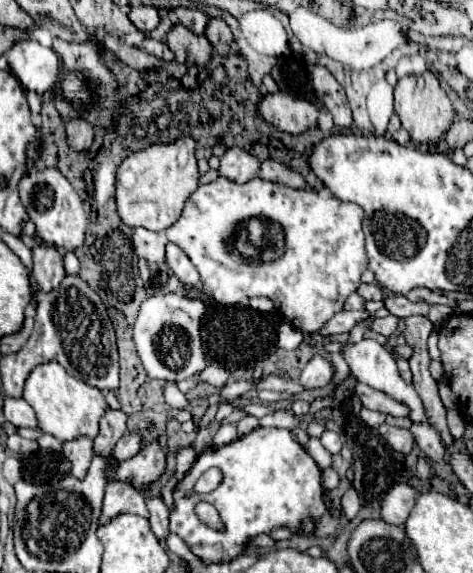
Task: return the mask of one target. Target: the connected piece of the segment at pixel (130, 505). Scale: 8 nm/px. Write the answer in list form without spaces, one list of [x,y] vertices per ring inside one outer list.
[[[109,479],[107,487],[105,487],[105,501],[103,501],[103,513],[101,513],[99,523],[103,525],[119,513],[135,513],[135,515],[143,515],[147,519],[145,499],[131,483],[125,483],[119,479]]]

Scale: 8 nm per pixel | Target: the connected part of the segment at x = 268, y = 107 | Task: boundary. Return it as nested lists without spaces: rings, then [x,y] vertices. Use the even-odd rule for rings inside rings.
[[[289,93],[265,95],[259,103],[259,115],[275,125],[279,131],[301,135],[317,127],[319,109],[313,102],[298,98]]]

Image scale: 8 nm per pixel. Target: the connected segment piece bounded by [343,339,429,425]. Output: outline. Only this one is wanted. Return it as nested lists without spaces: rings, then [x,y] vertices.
[[[363,339],[363,341],[357,343],[357,345],[345,343],[345,345],[343,345],[343,355],[345,355],[347,363],[351,365],[353,375],[357,377],[357,381],[361,381],[361,383],[373,387],[375,391],[381,391],[381,393],[393,397],[393,399],[399,401],[399,403],[403,403],[403,405],[409,409],[409,419],[411,419],[413,423],[429,425],[429,419],[427,419],[427,411],[425,411],[425,407],[423,407],[423,401],[419,399],[419,395],[415,395],[415,389],[411,387],[411,383],[407,383],[407,381],[401,377],[401,373],[399,373],[399,369],[397,369],[397,363],[395,363],[393,357],[389,355],[389,351],[385,351],[377,341],[373,341],[373,339]]]

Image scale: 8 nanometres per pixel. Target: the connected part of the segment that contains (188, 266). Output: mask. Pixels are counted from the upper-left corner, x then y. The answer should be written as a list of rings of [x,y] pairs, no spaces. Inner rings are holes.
[[[167,243],[167,265],[185,285],[199,285],[199,273],[191,259],[175,243]]]

